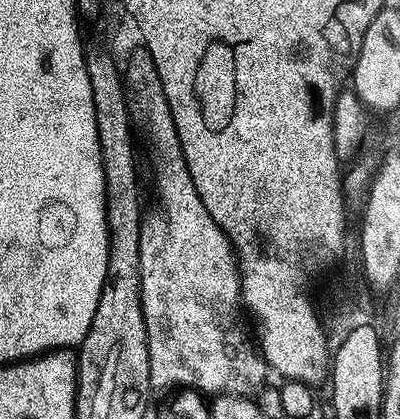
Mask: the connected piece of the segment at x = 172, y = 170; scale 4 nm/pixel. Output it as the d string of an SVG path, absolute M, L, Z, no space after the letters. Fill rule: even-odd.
M144 45L136 46L125 59L123 70L128 89L137 95L137 102L147 112L149 138L155 148L155 174L159 188L158 208L144 215L139 236L139 276L141 277L141 307L147 328L147 344L151 360L151 383L161 390L188 388L206 396L239 394L253 396L266 385L267 367L265 357L255 345L254 335L241 323L243 303L241 301L241 271L233 243L211 220L211 214L203 205L194 181L191 180L185 157L182 156L181 141L175 130L174 118L158 68Z

